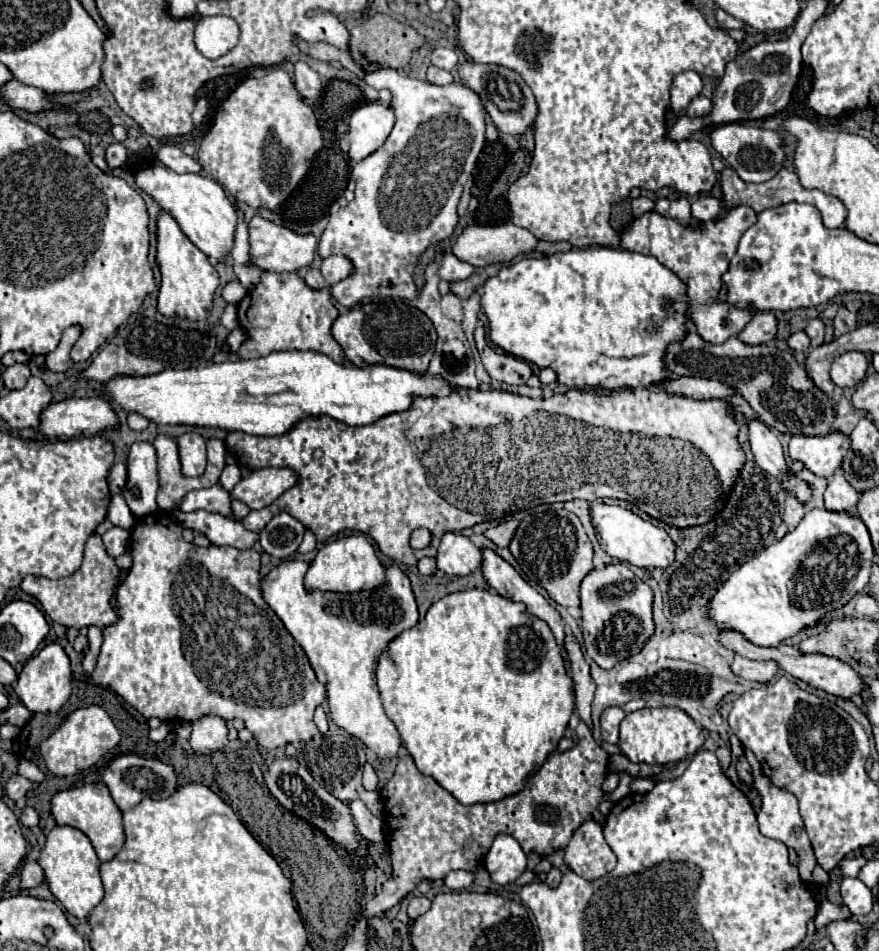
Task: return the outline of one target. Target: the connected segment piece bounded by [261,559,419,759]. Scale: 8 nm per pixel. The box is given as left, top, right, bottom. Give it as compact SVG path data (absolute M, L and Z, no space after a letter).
M303 559L281 561L261 579L261 595L303 647L317 679L327 687L331 719L361 739L381 759L391 759L401 747L401 737L383 709L375 669L387 643L417 623L419 613L409 579L397 565L389 565L385 567L387 585L377 591L365 591L365 597L349 597L333 591L305 589L303 579L307 569L309 563Z

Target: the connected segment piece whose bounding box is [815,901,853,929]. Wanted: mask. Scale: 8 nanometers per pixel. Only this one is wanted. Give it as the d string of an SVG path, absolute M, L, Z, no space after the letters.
M823 901L821 905L819 905L819 911L817 911L817 917L815 917L815 925L817 929L825 927L829 921L833 921L833 919L851 919L853 915L851 915L851 911L845 907L845 905L833 905L831 901Z

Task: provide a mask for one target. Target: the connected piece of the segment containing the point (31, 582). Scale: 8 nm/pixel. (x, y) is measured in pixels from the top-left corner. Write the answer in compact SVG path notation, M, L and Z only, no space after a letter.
M91 535L87 545L85 545L85 557L81 567L63 579L47 579L47 577L35 577L35 575L27 575L21 583L21 589L35 597L41 607L45 609L45 613L55 621L61 623L65 627L99 627L101 631L107 625L113 625L119 615L115 613L111 599L115 595L115 589L119 585L119 567L115 565L115 559L105 551L105 545L101 541L99 535Z

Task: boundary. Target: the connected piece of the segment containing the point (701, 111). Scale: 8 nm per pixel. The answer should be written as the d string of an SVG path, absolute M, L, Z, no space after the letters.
M699 95L699 97L691 99L691 103L685 109L685 115L687 117L699 117L699 115L707 115L709 111L711 111L711 99Z

